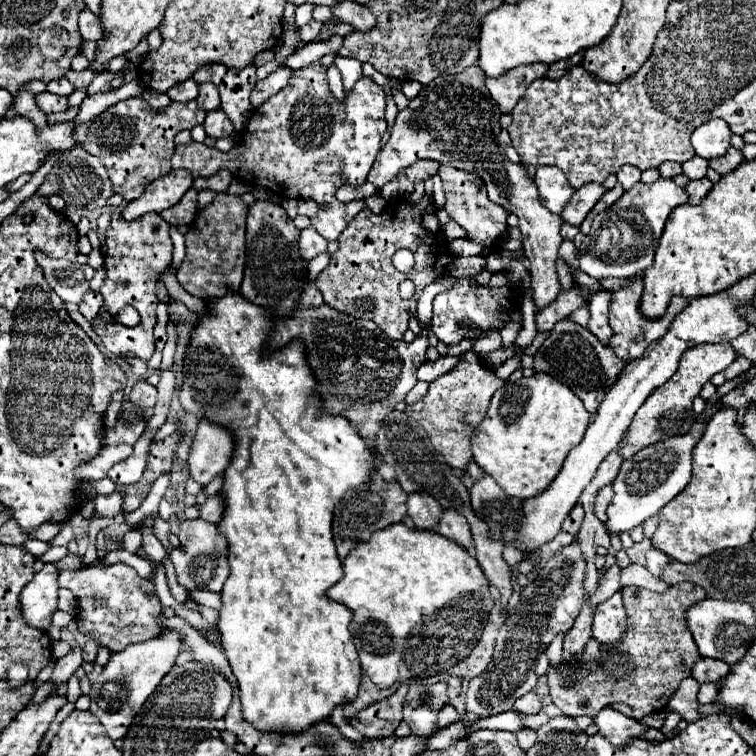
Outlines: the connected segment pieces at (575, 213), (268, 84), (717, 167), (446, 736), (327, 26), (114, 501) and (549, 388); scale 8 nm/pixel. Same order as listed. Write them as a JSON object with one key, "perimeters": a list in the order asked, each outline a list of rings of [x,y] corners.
{"perimeters":[[[[588,183],[588,185],[580,187],[574,193],[572,201],[568,203],[568,209],[564,209],[562,221],[568,221],[578,227],[586,219],[586,215],[592,211],[592,207],[596,205],[596,201],[602,197],[604,191],[606,191],[606,187],[600,183]]],[[[278,67],[274,73],[270,73],[264,81],[258,81],[256,87],[252,89],[252,95],[250,95],[250,103],[252,107],[258,107],[262,105],[264,101],[268,101],[272,95],[276,95],[280,89],[284,89],[288,85],[288,79],[294,71],[288,69],[288,67]]],[[[730,147],[730,149],[728,149],[728,153],[726,153],[724,157],[714,159],[714,161],[710,163],[710,167],[712,167],[718,175],[728,175],[728,173],[732,173],[732,171],[742,163],[742,161],[744,161],[742,151],[738,151],[738,149]]],[[[462,721],[450,725],[448,729],[438,729],[436,735],[428,737],[428,749],[434,749],[434,751],[436,749],[448,749],[456,741],[456,737],[460,737],[462,733],[464,733]]],[[[330,21],[330,23],[324,23],[324,25],[322,25],[320,39],[330,39],[330,37],[334,37],[334,35],[346,37],[350,31],[356,31],[356,29],[352,29],[350,25],[344,25],[342,21]]],[[[114,491],[110,495],[104,497],[96,497],[94,505],[96,505],[96,515],[102,517],[116,517],[118,513],[122,513],[122,503],[124,503],[124,493],[122,491]]],[[[536,373],[534,377],[522,377],[516,383],[506,381],[504,387],[494,393],[484,421],[472,433],[474,461],[484,473],[492,475],[496,483],[504,489],[504,493],[508,493],[510,497],[522,501],[532,499],[544,493],[544,489],[548,489],[548,483],[556,479],[566,455],[572,447],[576,447],[582,441],[588,425],[590,413],[584,409],[584,403],[566,385],[560,385],[560,381],[544,373]]]]}

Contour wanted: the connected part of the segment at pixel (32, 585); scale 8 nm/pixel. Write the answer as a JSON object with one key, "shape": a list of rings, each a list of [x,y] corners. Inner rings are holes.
{"shape":[[[46,563],[20,595],[22,615],[28,625],[36,629],[50,627],[52,613],[58,605],[58,589],[58,567],[56,563]]]}

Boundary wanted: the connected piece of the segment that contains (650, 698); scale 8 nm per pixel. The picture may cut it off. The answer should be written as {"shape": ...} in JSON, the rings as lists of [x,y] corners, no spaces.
{"shape":[[[692,583],[674,585],[666,593],[626,587],[622,589],[622,597],[628,613],[628,631],[618,641],[618,645],[608,647],[600,645],[596,639],[590,639],[578,661],[580,677],[576,677],[576,681],[568,681],[564,675],[560,675],[562,667],[548,669],[552,701],[564,715],[594,717],[600,709],[616,701],[630,705],[634,719],[662,711],[672,693],[678,689],[680,681],[690,677],[692,665],[700,659],[692,633],[686,627],[684,611],[706,599],[704,589]]]}

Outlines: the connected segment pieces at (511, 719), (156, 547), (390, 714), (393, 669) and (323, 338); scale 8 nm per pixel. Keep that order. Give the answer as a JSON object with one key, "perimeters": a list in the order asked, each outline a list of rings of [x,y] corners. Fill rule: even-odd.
{"perimeters":[[[[504,711],[504,713],[498,713],[498,715],[492,715],[492,717],[484,717],[480,721],[476,721],[468,733],[474,733],[476,729],[502,729],[502,731],[512,731],[516,733],[518,729],[522,729],[522,719],[516,711]]],[[[147,516],[140,524],[142,547],[151,559],[160,562],[167,556],[167,554],[165,548],[152,532],[153,525],[154,519],[151,516]]],[[[402,685],[394,695],[360,711],[354,719],[350,719],[350,725],[358,729],[366,739],[390,737],[402,721],[402,705],[406,693],[408,685]]],[[[396,523],[396,525],[390,525],[388,529],[384,531],[376,531],[372,533],[372,537],[360,545],[356,545],[356,549],[352,549],[352,553],[348,553],[348,557],[344,559],[344,577],[332,585],[326,595],[332,599],[332,601],[338,601],[338,603],[344,603],[348,609],[352,609],[354,617],[352,617],[352,639],[354,639],[354,645],[356,645],[356,651],[360,655],[360,665],[362,665],[362,671],[380,687],[380,689],[388,689],[392,687],[394,683],[404,683],[408,679],[424,679],[424,677],[432,677],[432,675],[438,675],[438,673],[444,673],[444,669],[452,669],[456,663],[464,661],[472,649],[474,649],[474,641],[480,639],[486,623],[488,623],[488,613],[494,605],[492,597],[490,597],[490,591],[488,591],[488,579],[484,577],[484,571],[480,569],[478,561],[468,555],[466,549],[462,549],[456,541],[452,539],[446,539],[438,533],[432,533],[432,531],[412,531],[408,529],[404,523]]],[[[318,305],[298,309],[284,321],[278,321],[264,343],[264,349],[278,351],[294,339],[300,339],[306,345],[308,365],[318,381],[316,395],[322,399],[322,413],[342,415],[350,423],[356,423],[368,447],[374,449],[376,433],[384,417],[394,411],[398,401],[404,401],[406,393],[418,381],[416,371],[426,361],[426,333],[418,335],[414,343],[394,341],[386,337],[374,321],[356,319],[328,305]]]]}

